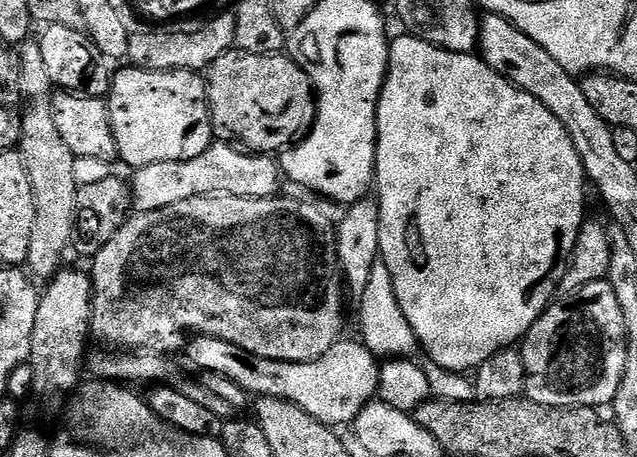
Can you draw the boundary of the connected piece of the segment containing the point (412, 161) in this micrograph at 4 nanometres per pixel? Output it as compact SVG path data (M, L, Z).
M403 33L400 36L400 39L392 38L389 43L387 75L383 78L383 88L379 94L379 108L375 114L375 177L373 187L376 192L379 190L379 195L377 194L379 205L379 254L381 262L389 269L389 277L393 277L393 289L397 293L401 313L405 313L405 321L409 321L419 346L423 349L423 354L429 356L433 362L441 365L441 369L446 371L471 373L474 372L476 367L481 366L486 359L493 357L493 353L518 344L523 336L527 334L528 329L543 316L544 311L551 306L556 298L559 283L565 277L571 262L571 254L577 245L577 233L581 233L581 225L585 222L583 210L587 207L589 180L586 173L583 172L581 157L577 153L577 149L573 149L573 137L569 137L565 125L561 125L561 121L557 121L557 117L553 117L553 113L549 113L549 109L545 109L545 105L541 105L541 101L537 101L537 97L517 89L508 79L501 77L493 69L489 69L489 65L478 54L468 53L462 55L461 53L453 53L452 51L446 51L443 47L435 47L431 43L426 43L424 39L417 39L413 35Z

